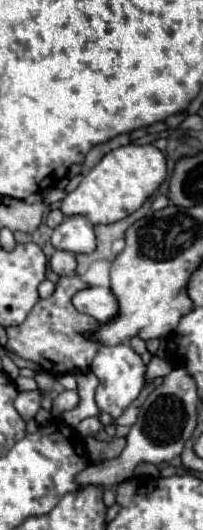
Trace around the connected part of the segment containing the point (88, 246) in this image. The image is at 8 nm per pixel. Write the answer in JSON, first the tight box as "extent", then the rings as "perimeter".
{"extent":[52,216,96,254],"perimeter":[[[70,216],[58,228],[54,228],[52,246],[56,250],[66,250],[66,252],[74,252],[74,254],[94,252],[94,248],[96,248],[94,226],[88,222],[88,218]]]}

